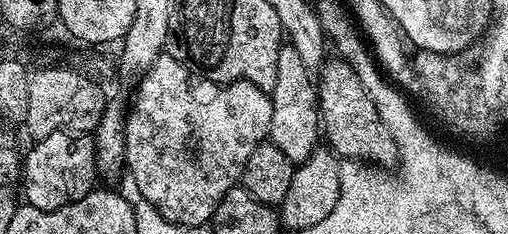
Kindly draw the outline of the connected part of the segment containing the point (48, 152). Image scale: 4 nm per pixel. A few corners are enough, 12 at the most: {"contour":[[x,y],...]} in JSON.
{"contour":[[89,135],[34,140],[20,168],[25,203],[80,202],[99,174]]}

